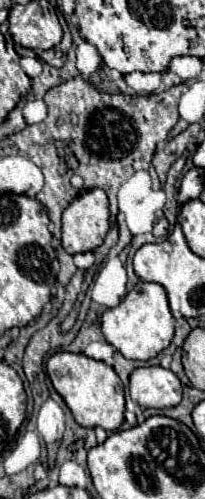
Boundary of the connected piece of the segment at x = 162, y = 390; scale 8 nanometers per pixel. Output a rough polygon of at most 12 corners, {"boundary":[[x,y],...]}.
{"boundary":[[161,366],[131,374],[131,400],[143,408],[181,402],[179,378]]}

